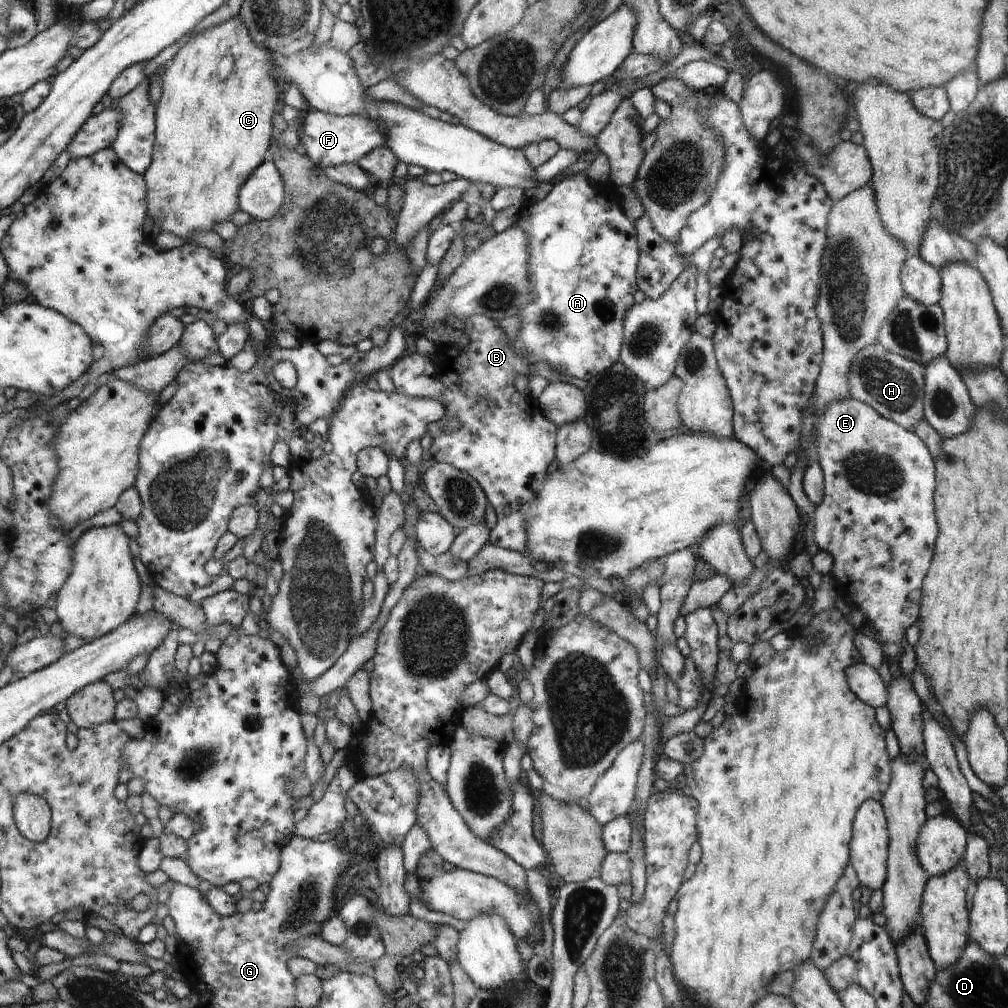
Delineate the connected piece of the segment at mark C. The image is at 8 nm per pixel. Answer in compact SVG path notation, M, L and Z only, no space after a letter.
M242 17L234 18L221 25L203 31L193 37L184 48L178 52L175 58L168 63L167 73L163 78L163 99L157 109L157 141L155 144L155 157L150 170L145 174L149 184L149 216L162 228L162 231L172 232L185 239L188 243L193 241L196 232L210 232L220 222L232 221L233 216L243 208L240 193L247 184L249 178L258 169L268 152L268 146L272 142L272 114L276 106L275 79L271 78L271 54L266 49L254 46L248 27Z

